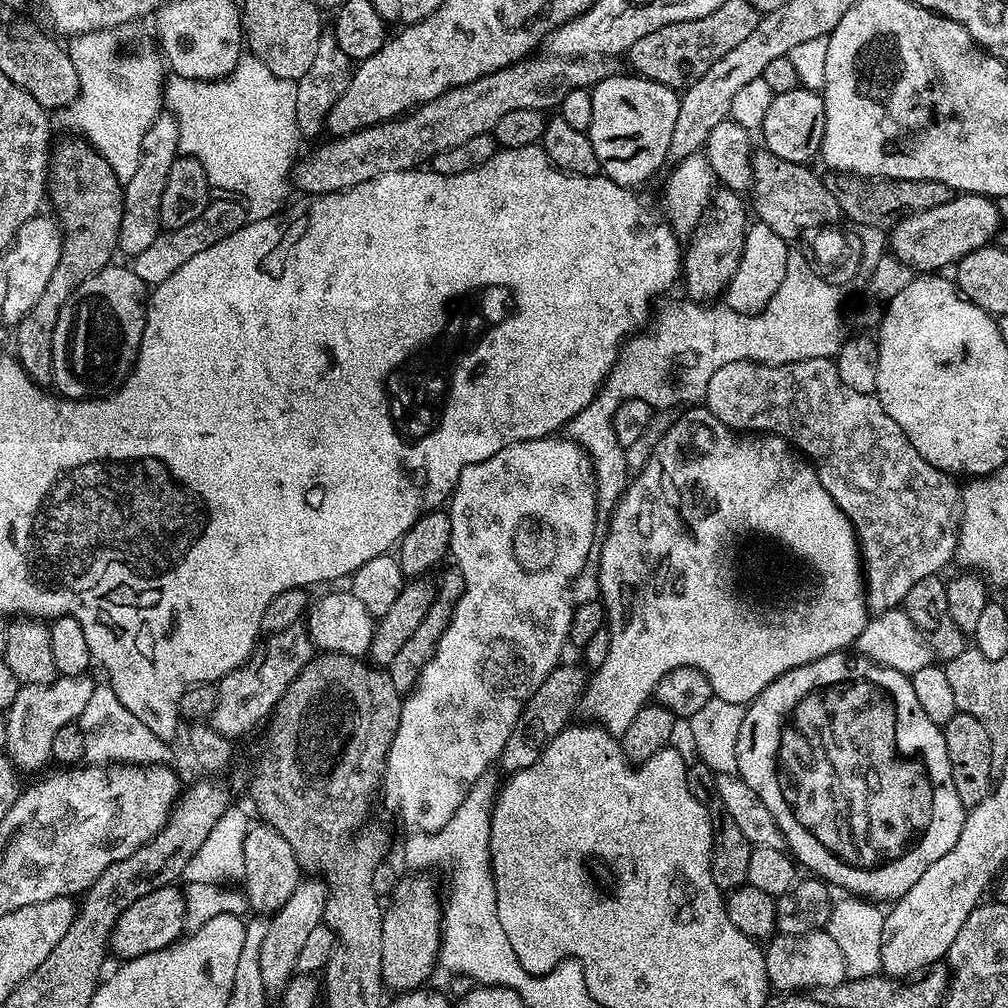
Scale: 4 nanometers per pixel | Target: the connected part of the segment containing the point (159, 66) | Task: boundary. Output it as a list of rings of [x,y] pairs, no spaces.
[[[116,30],[87,32],[71,37],[68,56],[78,70],[80,94],[76,98],[76,117],[72,124],[79,135],[110,162],[122,182],[134,178],[142,154],[142,138],[158,118],[164,104],[166,64],[155,47],[120,52],[120,35]]]

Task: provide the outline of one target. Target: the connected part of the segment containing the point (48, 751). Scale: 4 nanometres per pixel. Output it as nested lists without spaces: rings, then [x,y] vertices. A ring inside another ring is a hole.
[[[57,675],[53,684],[26,684],[19,690],[6,710],[6,755],[12,761],[13,769],[36,772],[44,763],[52,760],[54,738],[62,726],[77,723],[90,702],[94,687],[91,675]]]

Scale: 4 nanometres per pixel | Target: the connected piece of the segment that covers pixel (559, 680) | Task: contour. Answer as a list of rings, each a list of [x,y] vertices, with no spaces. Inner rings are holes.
[[[564,662],[557,666],[548,675],[546,682],[542,682],[542,686],[538,686],[538,690],[534,690],[534,694],[526,702],[510,738],[506,738],[506,746],[498,761],[499,767],[505,768],[505,773],[521,772],[534,766],[534,762],[538,762],[540,753],[546,750],[551,740],[563,728],[569,727],[573,719],[571,716],[577,715],[580,699],[584,697],[584,690],[588,686],[590,676],[579,663],[576,664]]]

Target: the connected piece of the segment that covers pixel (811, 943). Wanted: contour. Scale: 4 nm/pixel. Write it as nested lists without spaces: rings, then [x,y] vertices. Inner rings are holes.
[[[827,930],[793,936],[777,934],[767,941],[764,961],[768,983],[780,994],[808,994],[821,988],[833,988],[841,984],[848,974],[842,949],[834,938],[830,938]]]

